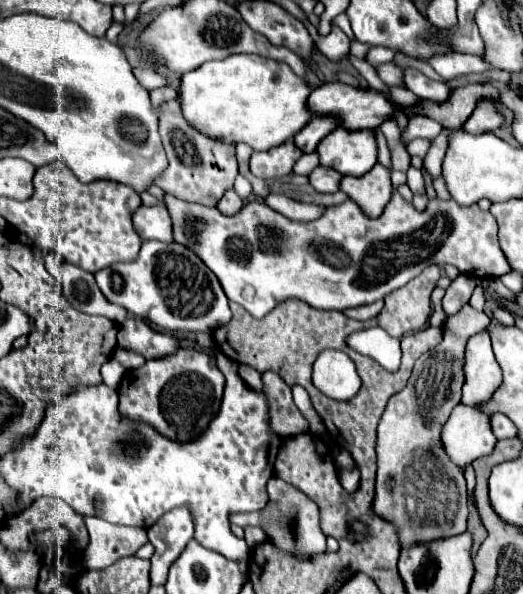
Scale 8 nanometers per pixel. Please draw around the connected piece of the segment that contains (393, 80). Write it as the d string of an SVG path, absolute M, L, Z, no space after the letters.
M393 61L381 65L381 67L377 69L377 73L379 73L379 77L381 77L387 85L391 85L391 87L403 83L403 71L401 71Z

